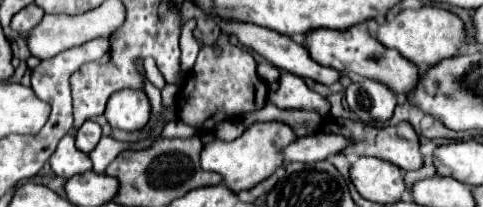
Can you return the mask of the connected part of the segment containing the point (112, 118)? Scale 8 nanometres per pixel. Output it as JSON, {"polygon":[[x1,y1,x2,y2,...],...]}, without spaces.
{"polygon":[[119,90,111,100,107,102,105,118,111,124,111,128,119,128,125,132,143,130,149,122,151,106,145,92,135,90]]}

